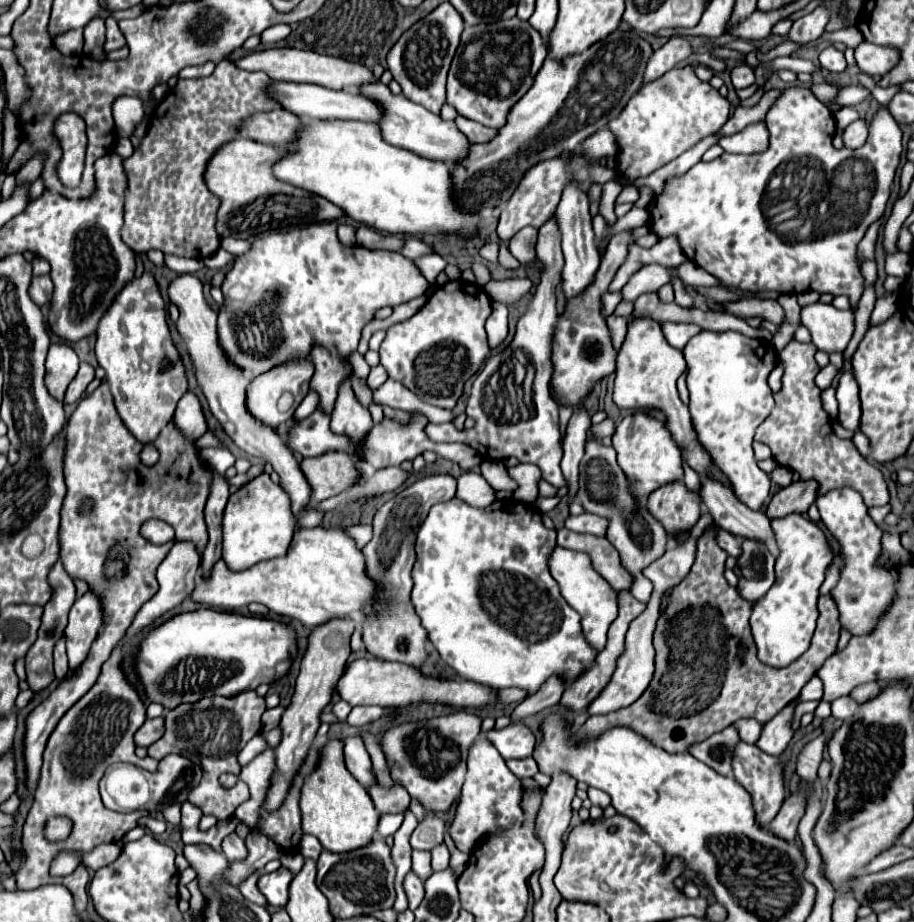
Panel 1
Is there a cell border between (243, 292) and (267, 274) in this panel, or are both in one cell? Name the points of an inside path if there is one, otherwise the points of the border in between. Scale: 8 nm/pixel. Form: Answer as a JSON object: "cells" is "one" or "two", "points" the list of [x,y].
{"cells":"one","points":[[259,285]]}

